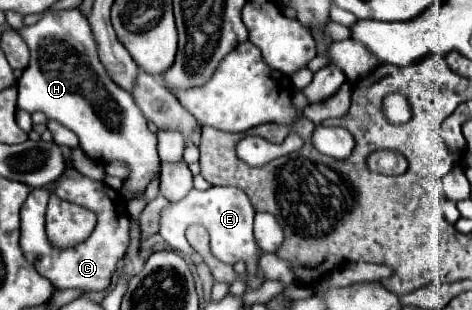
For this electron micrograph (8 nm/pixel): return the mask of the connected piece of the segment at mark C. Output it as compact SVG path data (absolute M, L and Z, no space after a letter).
M76 169L64 171L64 175L58 179L58 187L54 193L64 201L84 205L86 209L94 211L98 215L96 229L84 243L80 243L72 249L64 249L64 251L54 249L48 243L48 237L44 235L44 213L46 213L50 193L46 189L34 189L28 195L28 199L24 201L22 213L20 213L20 217L22 217L20 247L24 251L24 257L36 267L36 271L40 275L50 279L54 283L54 287L58 287L58 289L76 287L82 291L104 291L110 285L118 259L126 253L126 249L130 245L130 217L122 203L120 193L114 191L112 187L108 187L106 183L84 177Z

